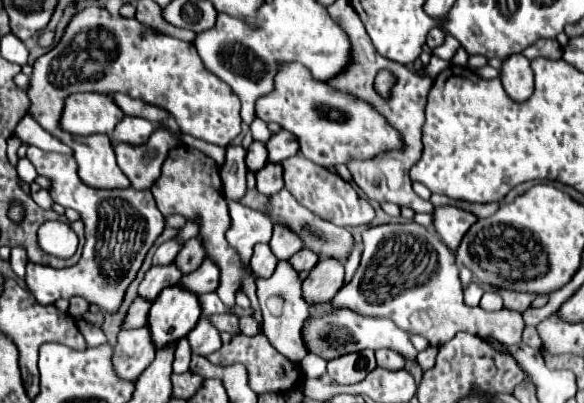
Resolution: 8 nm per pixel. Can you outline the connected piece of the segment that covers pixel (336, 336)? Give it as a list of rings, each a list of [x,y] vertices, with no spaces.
[[[319,304],[315,306],[317,318],[309,320],[305,324],[303,330],[303,340],[307,350],[323,356],[325,360],[333,360],[337,356],[349,354],[349,352],[359,352],[359,350],[383,350],[383,348],[395,348],[395,352],[403,352],[403,356],[407,356],[407,362],[415,362],[417,360],[417,350],[413,348],[409,334],[399,330],[391,320],[387,318],[365,318],[359,316],[351,310],[327,310],[329,304]]]

